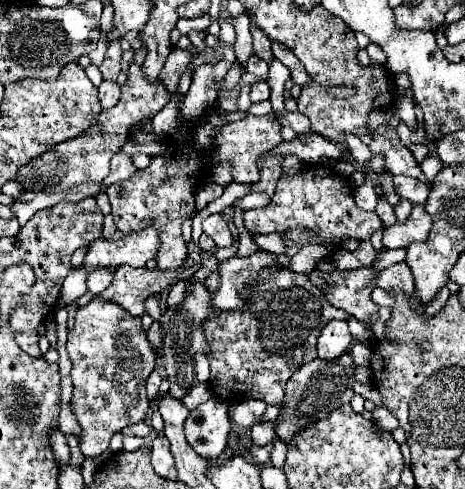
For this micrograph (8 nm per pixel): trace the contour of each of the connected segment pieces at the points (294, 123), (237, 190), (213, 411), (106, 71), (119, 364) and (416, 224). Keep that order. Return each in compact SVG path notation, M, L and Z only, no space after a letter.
M283 111L279 115L279 123L283 127L291 127L295 133L309 133L309 119L305 119L305 115L301 115L299 111L295 111L295 113Z
M232 182L224 188L224 192L220 198L209 203L203 211L197 212L192 220L192 241L198 243L200 236L203 234L202 230L198 229L202 227L203 217L207 217L213 213L220 213L226 207L232 206L236 200L242 199L251 193L251 185Z
M209 397L205 403L201 403L185 421L185 435L189 445L207 459L217 457L225 451L229 433L231 421L227 403L217 397Z
M117 43L111 47L111 51L105 53L105 61L99 67L103 81L117 81L117 75L121 71L121 55L123 55L123 51L121 51L121 45L117 45Z
M95 297L75 313L75 325L67 337L67 351L73 363L71 379L75 387L71 407L83 427L79 449L99 465L97 459L109 449L111 437L123 427L145 421L149 415L145 381L155 367L155 349L143 331L141 317L129 315L117 303Z
M413 207L409 219L405 223L395 223L385 229L383 235L383 245L387 249L397 249L397 247L409 247L409 243L415 241L425 241L431 229L431 219L425 207Z

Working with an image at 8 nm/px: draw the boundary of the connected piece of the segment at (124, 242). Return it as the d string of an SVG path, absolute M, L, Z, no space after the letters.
M147 227L143 231L123 235L121 239L95 239L85 255L83 267L93 269L119 269L123 265L143 267L149 259L155 259L159 249L159 231Z

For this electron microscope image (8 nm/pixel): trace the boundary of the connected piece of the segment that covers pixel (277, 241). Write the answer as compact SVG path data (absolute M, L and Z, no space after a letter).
M278 233L266 235L256 234L253 239L257 247L263 251L269 251L275 254L285 254L285 242Z

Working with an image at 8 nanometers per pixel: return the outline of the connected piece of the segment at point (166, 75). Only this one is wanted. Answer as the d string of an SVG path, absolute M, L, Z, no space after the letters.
M175 47L175 49L171 51L171 55L167 57L165 67L163 67L161 73L159 73L159 79L161 79L161 83L165 83L165 89L167 89L169 93L175 93L175 91L177 91L179 77L181 77L181 73L185 71L185 67L189 65L191 59L193 59L193 55L187 53L187 51L183 51L183 49L179 49L179 47Z

